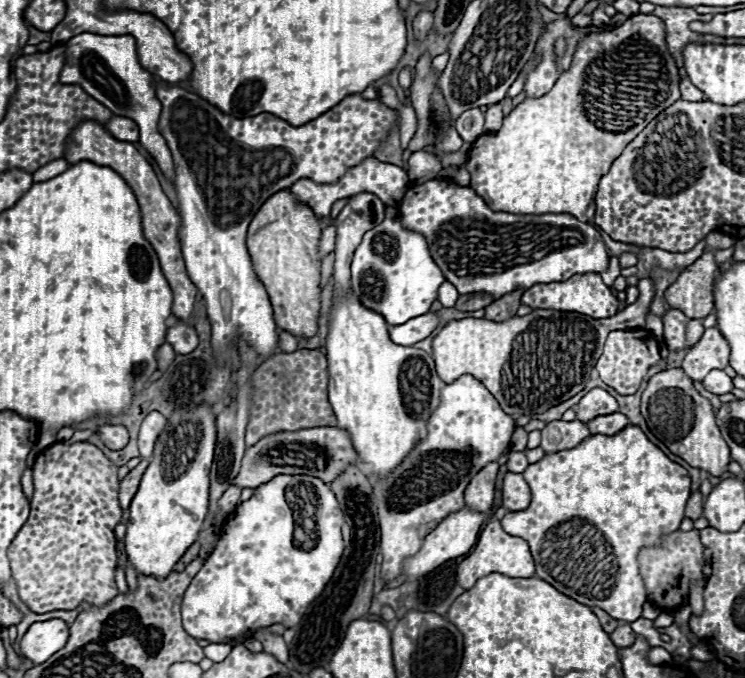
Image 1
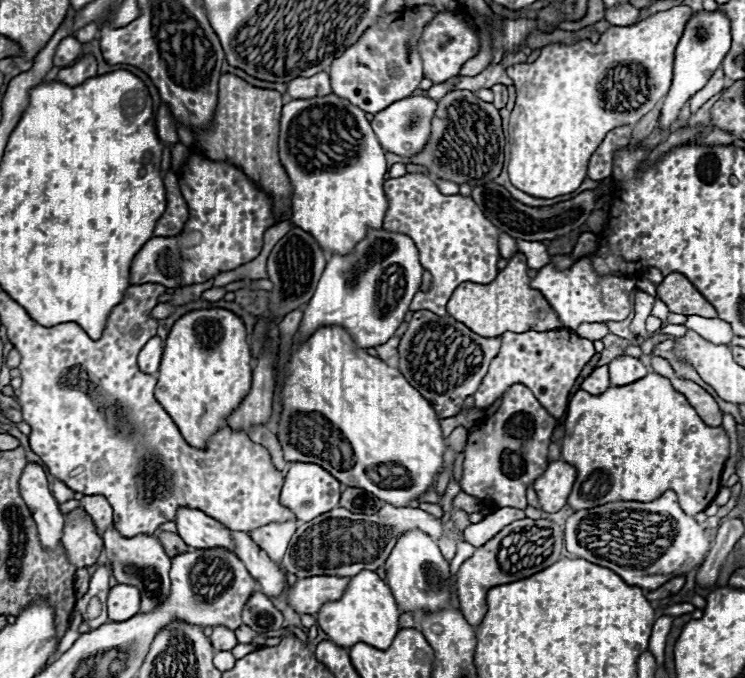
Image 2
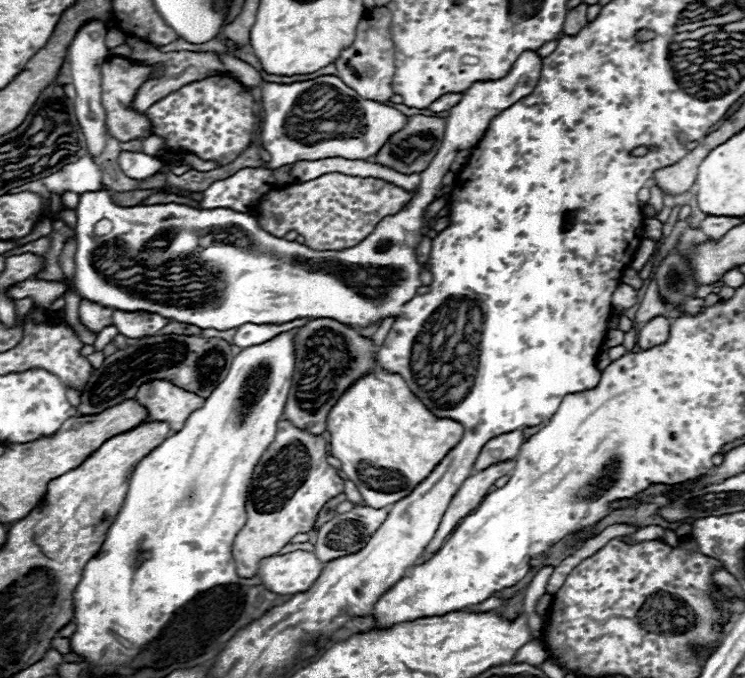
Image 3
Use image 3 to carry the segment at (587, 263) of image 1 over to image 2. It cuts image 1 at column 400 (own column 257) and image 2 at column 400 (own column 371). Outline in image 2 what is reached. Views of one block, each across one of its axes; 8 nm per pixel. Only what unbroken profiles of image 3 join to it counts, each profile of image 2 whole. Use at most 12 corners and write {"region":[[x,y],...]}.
{"region":[[428,176],[388,178],[384,230],[434,278],[412,312],[446,316],[458,284],[498,274],[500,230]]}

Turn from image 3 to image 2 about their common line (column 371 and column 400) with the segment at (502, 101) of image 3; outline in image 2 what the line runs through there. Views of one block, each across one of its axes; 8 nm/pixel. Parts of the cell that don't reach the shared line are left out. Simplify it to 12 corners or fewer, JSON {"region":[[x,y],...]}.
{"region":[[368,232],[332,256],[298,328],[388,342],[420,290],[408,236]]}

